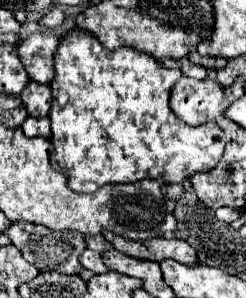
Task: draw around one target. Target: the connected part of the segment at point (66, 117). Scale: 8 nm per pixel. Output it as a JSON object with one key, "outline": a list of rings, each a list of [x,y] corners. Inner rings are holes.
{"outline":[[[73,28],[67,32],[55,52],[55,76],[51,82],[51,142],[55,152],[51,164],[61,168],[69,178],[69,188],[81,194],[93,194],[105,184],[127,184],[139,182],[143,178],[153,178],[157,182],[183,182],[195,172],[209,172],[219,162],[225,148],[225,134],[215,122],[203,126],[189,126],[179,120],[169,108],[169,96],[175,82],[181,78],[181,70],[165,68],[153,56],[139,52],[135,48],[121,46],[117,50],[107,50],[93,34]]]}

